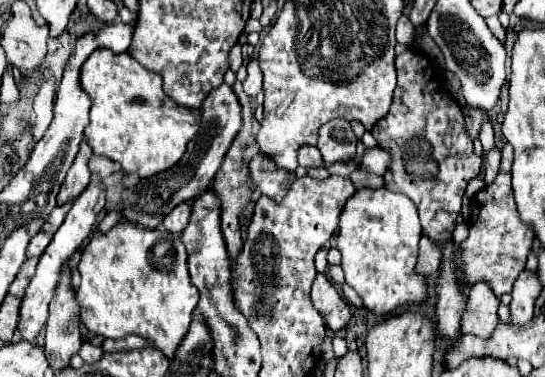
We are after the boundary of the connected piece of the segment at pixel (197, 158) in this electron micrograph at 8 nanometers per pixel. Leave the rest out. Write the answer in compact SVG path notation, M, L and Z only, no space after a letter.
M222 83L220 87L212 89L208 93L208 97L204 99L200 129L198 129L196 137L190 141L190 147L186 149L182 161L164 173L158 173L148 179L140 179L140 183L134 189L126 187L122 191L122 201L118 205L118 211L122 215L120 223L128 221L132 225L156 229L162 223L162 219L176 205L180 205L184 201L192 201L192 199L200 197L204 191L208 191L214 181L214 175L218 173L222 159L224 159L226 151L230 149L234 137L238 135L240 127L242 127L242 109L240 109L238 97L234 95L230 85Z

